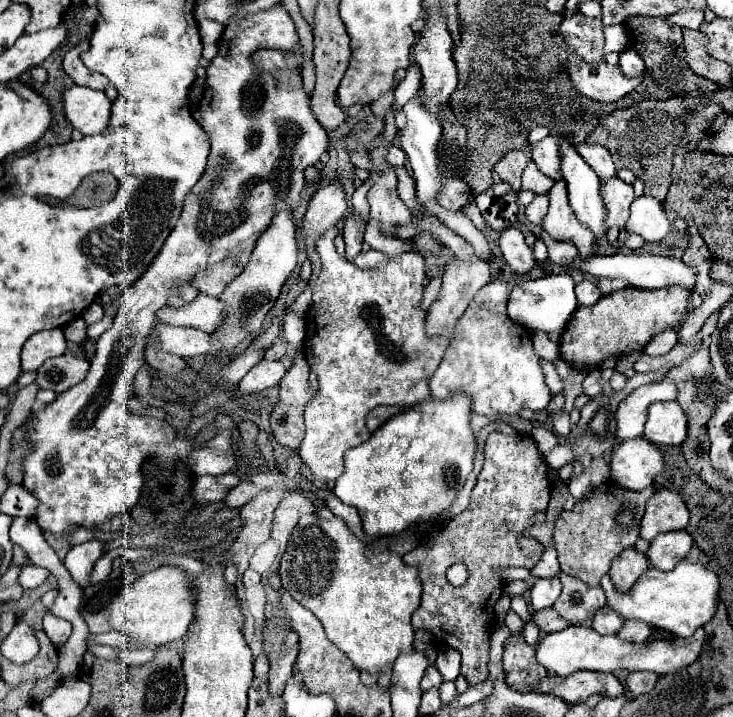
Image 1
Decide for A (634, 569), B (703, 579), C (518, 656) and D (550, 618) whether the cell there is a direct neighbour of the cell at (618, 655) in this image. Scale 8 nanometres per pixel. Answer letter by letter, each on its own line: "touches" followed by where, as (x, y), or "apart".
A: apart
B: touches (689, 635)
C: touches (538, 662)
D: touches (558, 631)

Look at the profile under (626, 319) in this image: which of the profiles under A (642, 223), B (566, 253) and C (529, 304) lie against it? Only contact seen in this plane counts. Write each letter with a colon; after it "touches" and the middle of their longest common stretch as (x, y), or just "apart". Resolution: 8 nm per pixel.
A: apart
B: apart
C: touches (570, 319)

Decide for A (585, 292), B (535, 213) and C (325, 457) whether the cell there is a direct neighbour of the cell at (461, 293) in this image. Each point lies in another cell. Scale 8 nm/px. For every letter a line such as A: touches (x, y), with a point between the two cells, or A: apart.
A: apart
B: apart
C: touches (432, 334)

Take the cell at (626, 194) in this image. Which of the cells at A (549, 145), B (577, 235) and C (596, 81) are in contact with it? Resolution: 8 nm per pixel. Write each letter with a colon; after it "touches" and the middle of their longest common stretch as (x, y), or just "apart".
A: apart
B: apart
C: apart

